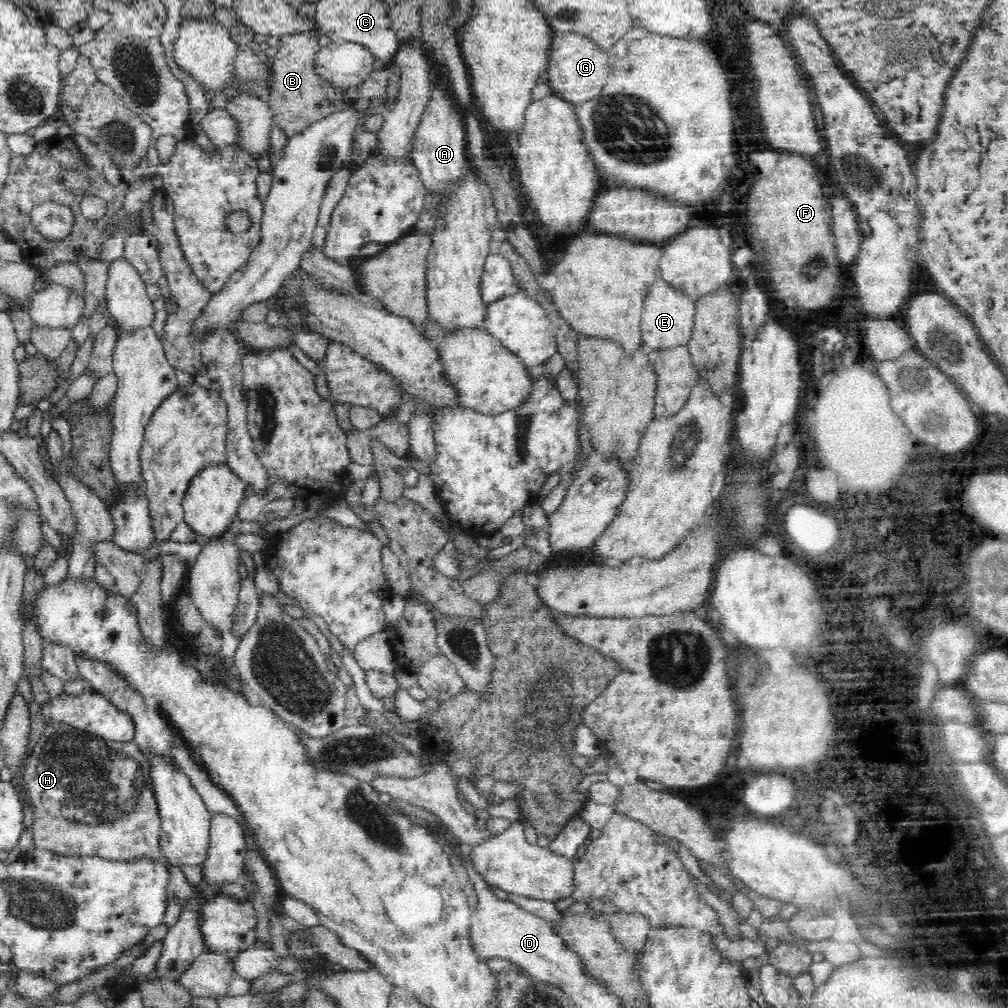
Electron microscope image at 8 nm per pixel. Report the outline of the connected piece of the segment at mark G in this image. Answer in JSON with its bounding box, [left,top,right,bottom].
[545,32,609,106]

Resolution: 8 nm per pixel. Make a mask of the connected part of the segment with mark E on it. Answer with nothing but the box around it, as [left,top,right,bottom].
[642,276,696,350]

